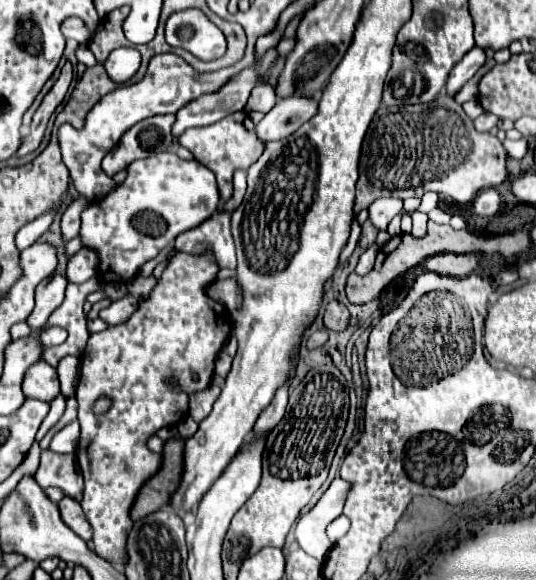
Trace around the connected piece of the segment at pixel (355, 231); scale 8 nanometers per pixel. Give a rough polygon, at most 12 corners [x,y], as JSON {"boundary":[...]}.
{"boundary":[[356,213],[352,221],[352,233],[346,247],[340,253],[340,263],[352,255],[358,237],[360,237],[360,223]]}

